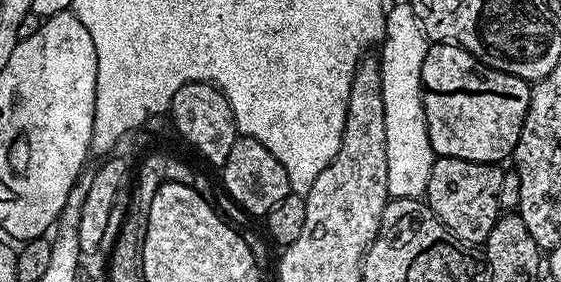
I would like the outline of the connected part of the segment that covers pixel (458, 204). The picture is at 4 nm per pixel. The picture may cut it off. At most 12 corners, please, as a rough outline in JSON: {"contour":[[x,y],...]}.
{"contour":[[432,162],[426,203],[469,246],[487,242],[505,170]]}

